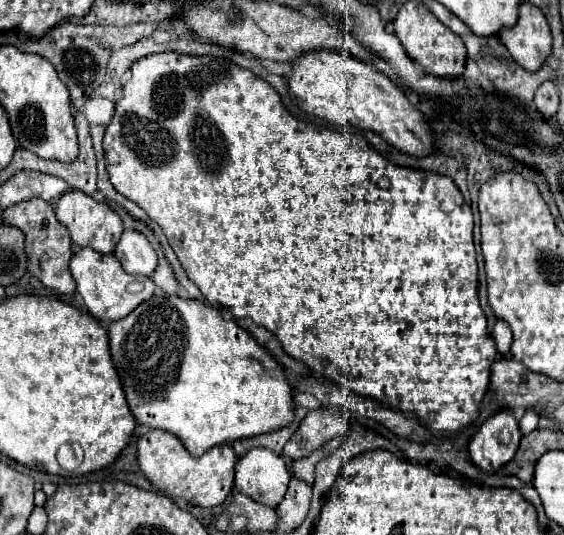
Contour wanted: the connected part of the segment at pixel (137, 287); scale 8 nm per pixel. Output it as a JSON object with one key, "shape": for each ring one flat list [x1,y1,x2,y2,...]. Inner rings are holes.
{"shape":[[89,247,73,253,69,269,77,283,77,293,83,297,87,311,99,321,117,321,127,317,139,303,149,299,155,291,155,283,151,281,151,277,129,275,123,271,115,255,103,255]]}

